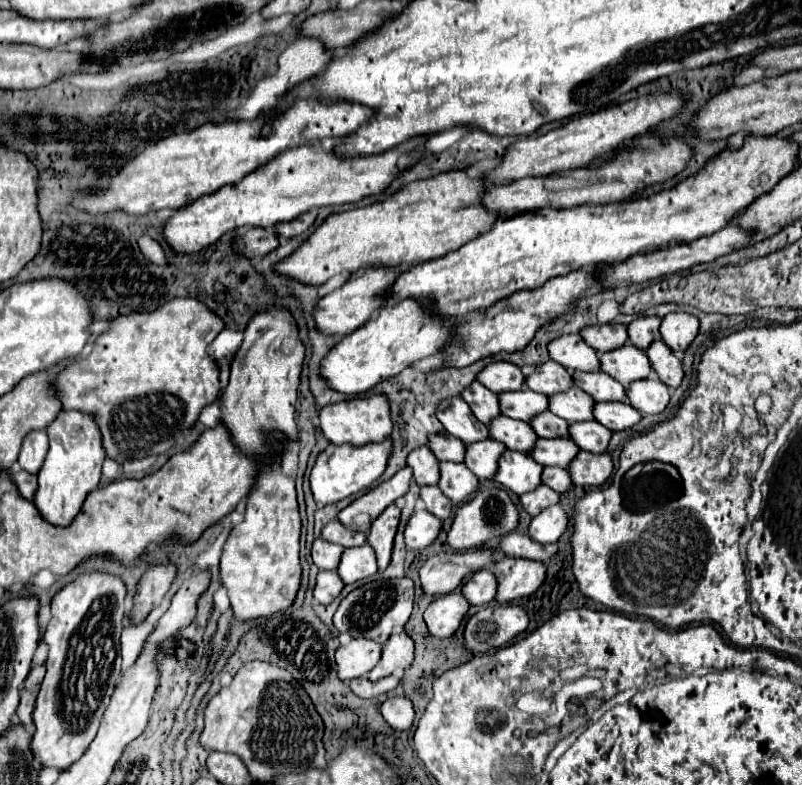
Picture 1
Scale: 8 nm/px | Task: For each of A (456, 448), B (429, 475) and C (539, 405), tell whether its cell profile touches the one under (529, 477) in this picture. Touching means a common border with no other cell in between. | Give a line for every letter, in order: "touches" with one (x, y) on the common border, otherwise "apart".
A: apart
B: apart
C: apart

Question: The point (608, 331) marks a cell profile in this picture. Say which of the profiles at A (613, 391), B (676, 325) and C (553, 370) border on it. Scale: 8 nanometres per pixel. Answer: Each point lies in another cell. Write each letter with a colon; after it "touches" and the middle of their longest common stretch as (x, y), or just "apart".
A: apart
B: apart
C: apart

